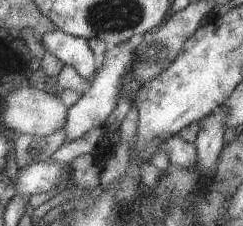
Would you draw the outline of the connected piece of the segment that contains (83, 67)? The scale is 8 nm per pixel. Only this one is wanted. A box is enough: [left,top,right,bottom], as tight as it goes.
[38,29,99,83]

